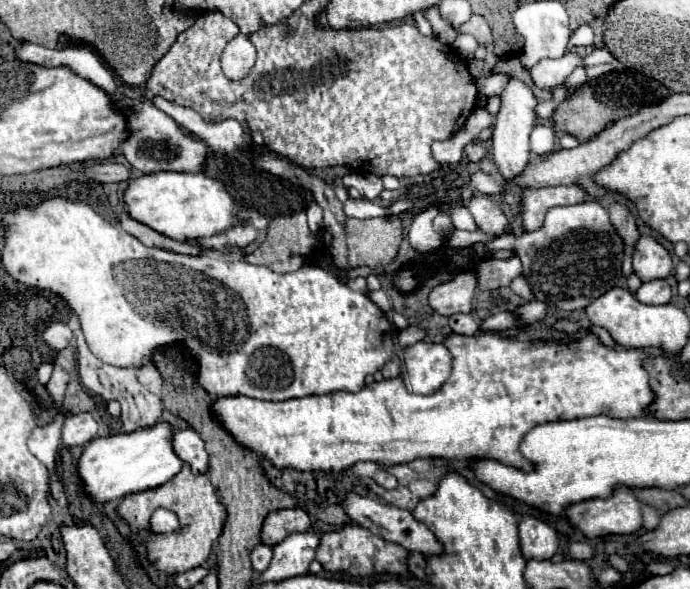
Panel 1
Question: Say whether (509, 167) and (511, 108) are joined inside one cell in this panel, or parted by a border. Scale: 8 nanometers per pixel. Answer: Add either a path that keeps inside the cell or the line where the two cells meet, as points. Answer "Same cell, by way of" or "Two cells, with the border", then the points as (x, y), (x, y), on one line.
Same cell, by way of (501, 138)

